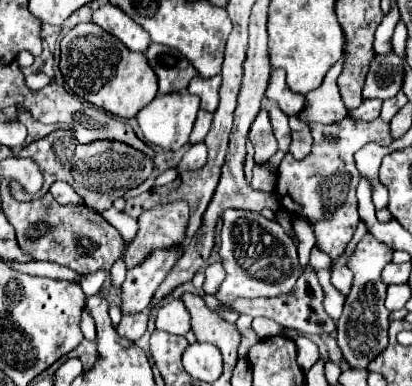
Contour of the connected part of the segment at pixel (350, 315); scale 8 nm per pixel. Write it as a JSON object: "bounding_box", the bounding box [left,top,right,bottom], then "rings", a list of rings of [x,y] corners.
{"bounding_box":[337,233,393,369],"rings":[[[371,233],[357,243],[351,253],[347,267],[353,271],[353,289],[345,299],[345,309],[337,321],[337,341],[343,351],[343,357],[353,369],[365,369],[385,347],[387,347],[387,329],[389,329],[389,311],[385,309],[385,291],[387,285],[381,279],[383,267],[391,261],[393,249],[379,243]]]}

